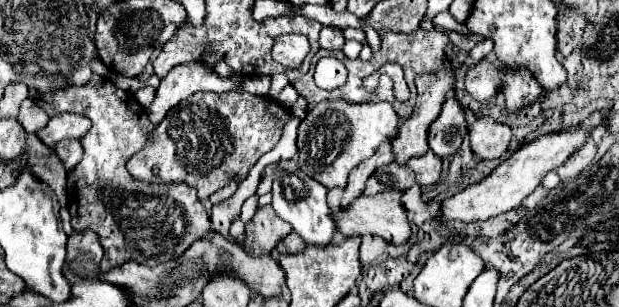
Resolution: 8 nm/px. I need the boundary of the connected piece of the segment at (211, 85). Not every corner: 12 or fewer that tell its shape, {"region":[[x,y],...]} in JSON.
{"region":[[199,65],[173,67],[147,107],[153,125],[197,91],[241,91],[242,80],[223,79]]}

